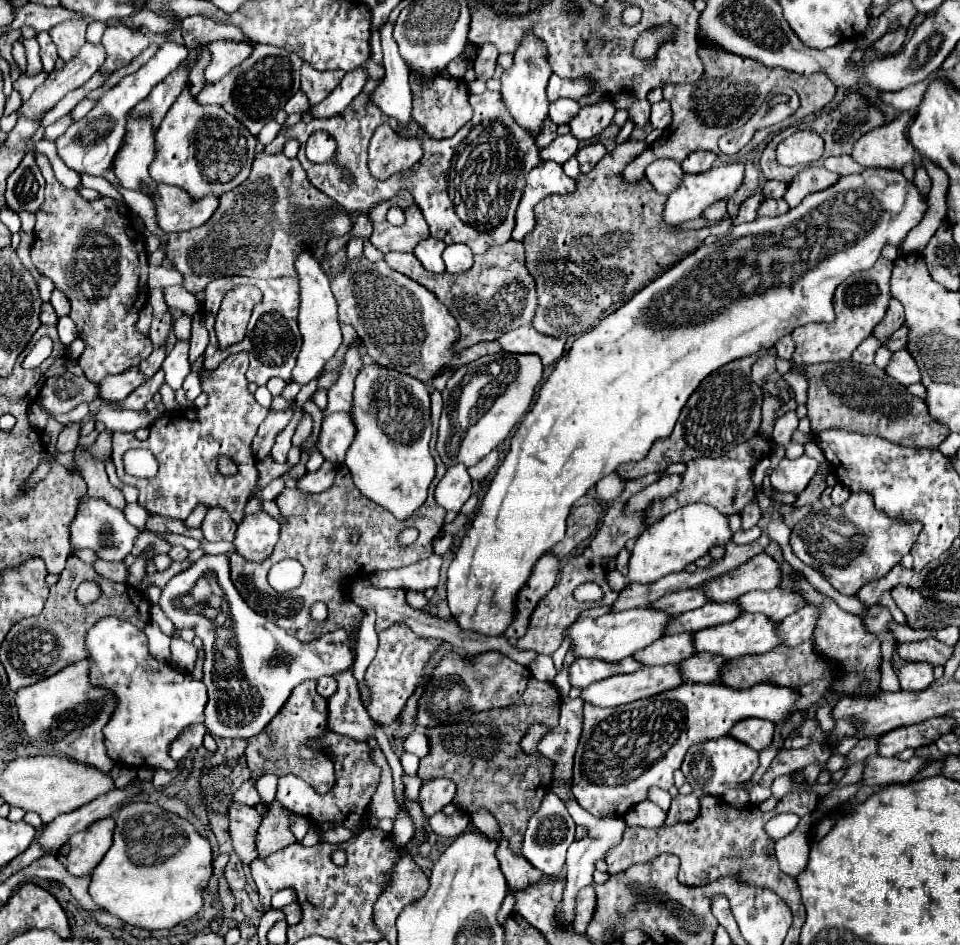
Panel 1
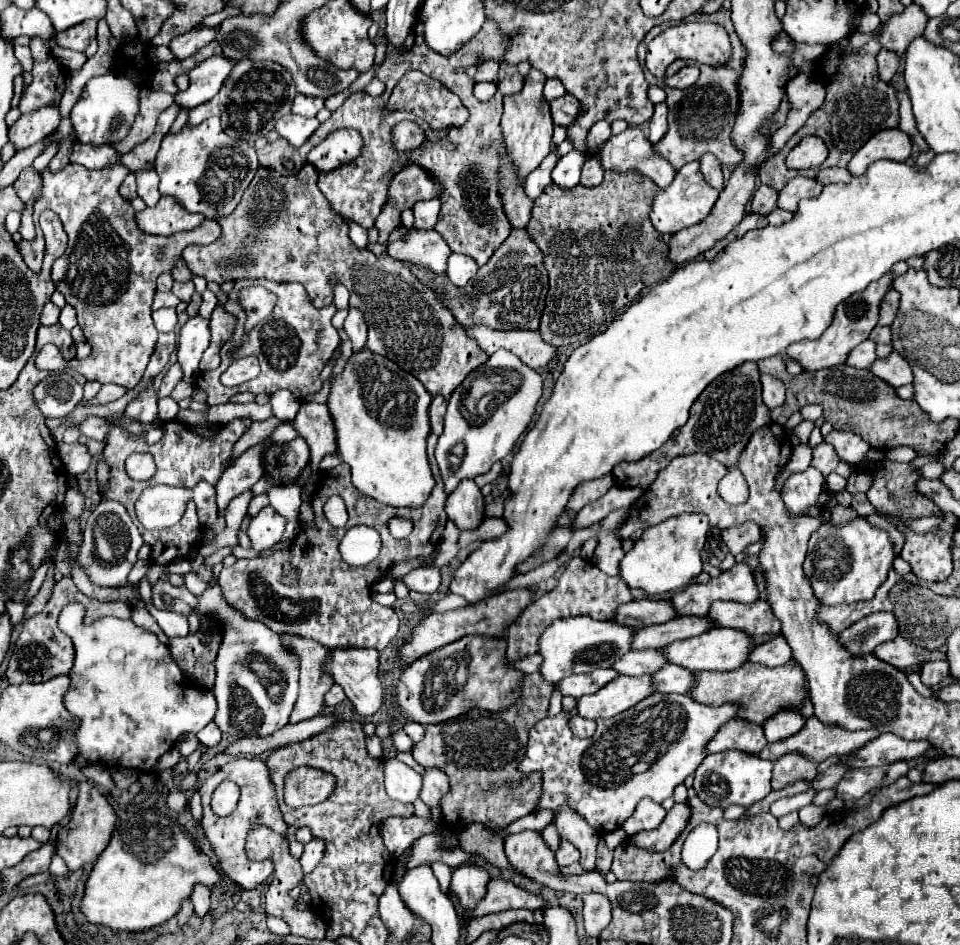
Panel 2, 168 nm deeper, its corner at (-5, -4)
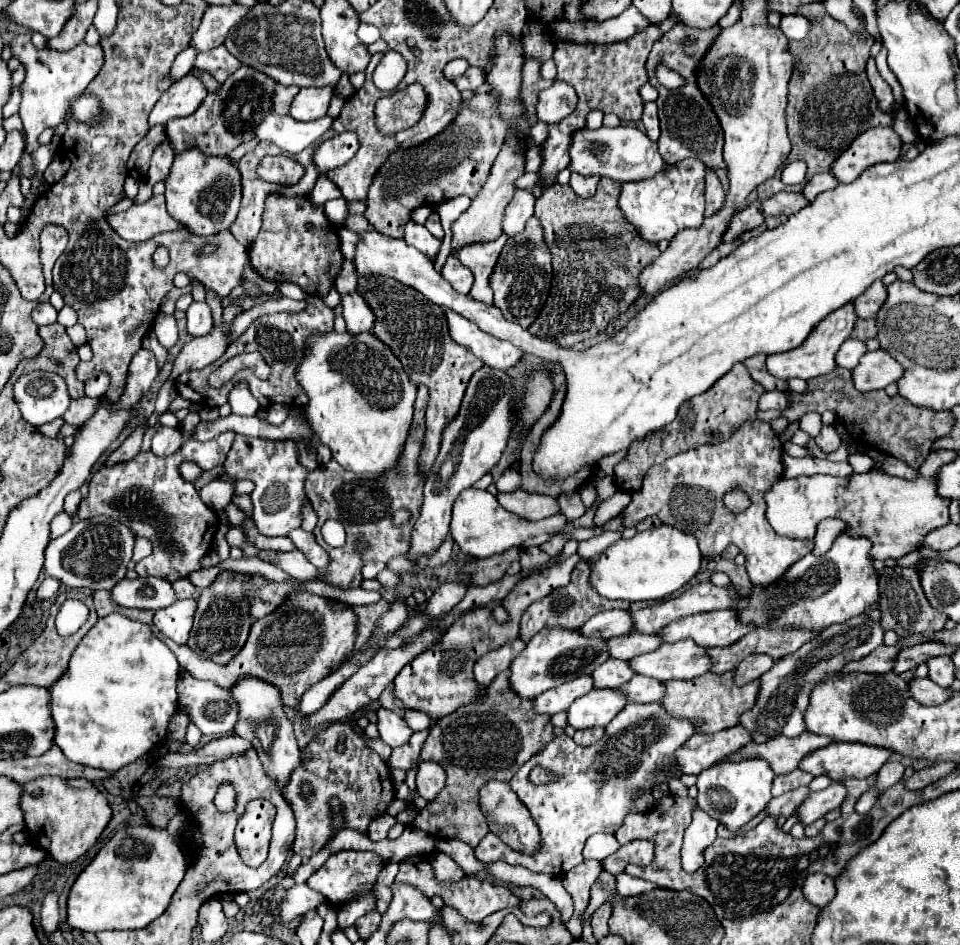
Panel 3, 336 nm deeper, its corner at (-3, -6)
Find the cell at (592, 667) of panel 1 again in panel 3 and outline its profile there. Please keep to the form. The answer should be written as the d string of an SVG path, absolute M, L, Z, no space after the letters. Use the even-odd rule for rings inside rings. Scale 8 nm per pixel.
M584 674L580 678L574 678L572 682L566 682L564 686L558 686L540 694L536 700L532 700L532 704L534 704L536 714L552 716L556 712L568 710L576 698L588 694L590 690L592 690L592 678Z

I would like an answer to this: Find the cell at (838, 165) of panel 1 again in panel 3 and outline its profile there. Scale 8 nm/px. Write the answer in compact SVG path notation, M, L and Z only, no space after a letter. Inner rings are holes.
M816 174L810 178L810 182L804 186L802 194L806 200L814 200L820 192L826 192L826 190L832 190L838 186L838 180L832 176L832 174Z

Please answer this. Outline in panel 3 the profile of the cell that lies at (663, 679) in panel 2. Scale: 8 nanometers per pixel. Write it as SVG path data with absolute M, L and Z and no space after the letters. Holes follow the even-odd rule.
M634 676L624 686L620 686L620 690L624 692L626 700L634 704L658 702L664 696L664 684L646 676Z

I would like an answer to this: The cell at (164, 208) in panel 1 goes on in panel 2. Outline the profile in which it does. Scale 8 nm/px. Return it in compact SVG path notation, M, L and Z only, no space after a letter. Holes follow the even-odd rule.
M162 196L154 208L146 208L136 214L138 228L146 234L172 236L182 230L194 230L206 216L186 212L172 196Z

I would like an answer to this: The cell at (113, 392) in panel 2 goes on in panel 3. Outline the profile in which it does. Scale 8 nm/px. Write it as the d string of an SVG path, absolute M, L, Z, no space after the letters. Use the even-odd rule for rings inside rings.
M88 396L78 398L78 400L72 400L70 406L68 406L68 410L62 414L62 420L66 424L80 426L80 424L84 424L92 416L92 412L96 410L96 406L98 406L98 400L88 398Z

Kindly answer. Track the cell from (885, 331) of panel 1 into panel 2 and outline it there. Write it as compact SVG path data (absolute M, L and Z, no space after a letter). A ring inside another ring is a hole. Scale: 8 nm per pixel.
M890 290L882 304L880 304L880 322L878 326L890 326L894 322L894 316L898 314L898 292Z

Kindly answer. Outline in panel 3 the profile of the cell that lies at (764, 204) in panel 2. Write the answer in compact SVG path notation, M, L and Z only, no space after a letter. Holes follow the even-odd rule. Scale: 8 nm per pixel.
M754 200L752 204L748 204L744 210L736 212L722 236L722 242L732 242L736 236L740 236L742 232L748 232L752 228L758 228L760 224L764 224L764 216L762 216L762 206L760 200Z

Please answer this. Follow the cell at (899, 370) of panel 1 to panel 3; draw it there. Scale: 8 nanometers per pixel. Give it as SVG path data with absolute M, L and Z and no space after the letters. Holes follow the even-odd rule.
M884 350L866 352L858 366L852 370L852 380L856 390L870 392L886 388L904 374L904 368Z

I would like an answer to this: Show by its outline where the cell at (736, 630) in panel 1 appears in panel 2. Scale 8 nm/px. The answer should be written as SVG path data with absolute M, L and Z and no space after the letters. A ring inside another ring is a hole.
M714 628L706 634L686 638L680 642L674 642L664 648L664 654L668 662L684 666L688 670L716 670L716 672L726 672L726 670L736 670L742 664L748 662L750 652L756 648L754 638L748 632L734 630L734 628Z

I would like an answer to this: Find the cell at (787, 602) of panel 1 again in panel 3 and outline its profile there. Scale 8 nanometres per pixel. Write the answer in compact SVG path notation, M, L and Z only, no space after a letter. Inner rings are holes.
M718 610L670 622L670 626L660 630L658 636L662 638L662 642L668 644L692 638L698 646L710 648L710 646L730 646L732 642L740 640L744 634L752 630L754 626L740 624L732 610Z

